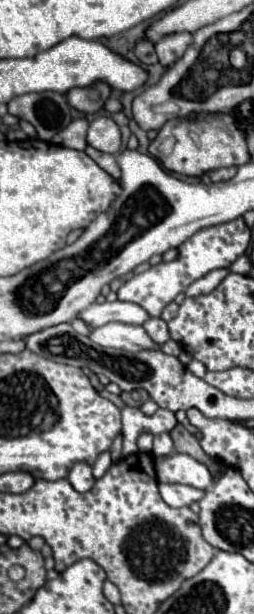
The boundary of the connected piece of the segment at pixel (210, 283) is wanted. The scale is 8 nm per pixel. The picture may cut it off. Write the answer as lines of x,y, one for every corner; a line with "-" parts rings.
222,268
222,270
212,270
210,274
198,278
196,282
192,282
184,294
186,294
186,296
208,294
208,292
212,292
212,290
214,290
214,288
228,276
228,274
230,274
230,270
226,270
226,268

